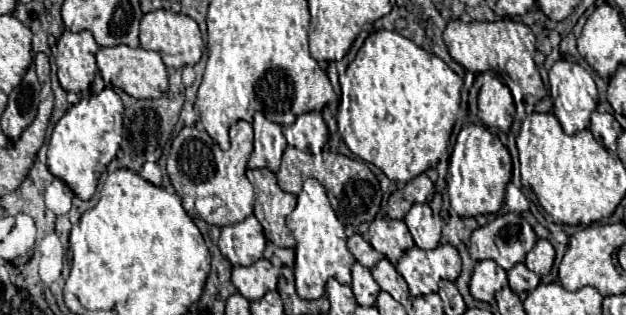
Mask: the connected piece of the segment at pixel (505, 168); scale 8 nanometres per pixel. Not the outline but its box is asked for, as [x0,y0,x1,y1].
[448,124,512,217]

